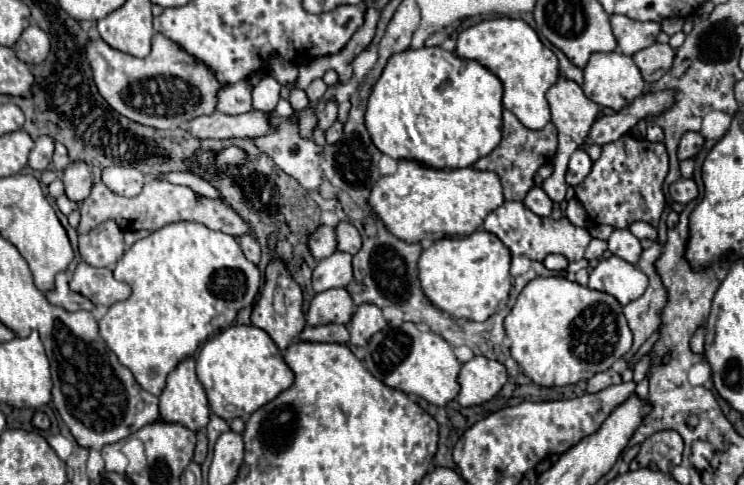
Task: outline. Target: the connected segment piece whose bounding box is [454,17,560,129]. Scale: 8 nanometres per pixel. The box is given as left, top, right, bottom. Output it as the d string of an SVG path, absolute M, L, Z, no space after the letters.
M496 17L484 19L464 29L456 39L456 51L462 59L472 59L492 71L504 85L504 107L512 111L528 129L542 129L550 121L546 91L558 79L558 59L546 49L536 31L522 19Z

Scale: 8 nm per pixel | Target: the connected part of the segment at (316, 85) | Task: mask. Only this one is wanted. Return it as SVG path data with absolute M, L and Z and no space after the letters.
M314 79L314 81L310 83L310 87L306 89L306 95L308 95L310 103L316 103L316 101L324 95L324 91L326 91L326 83L324 83L322 79Z

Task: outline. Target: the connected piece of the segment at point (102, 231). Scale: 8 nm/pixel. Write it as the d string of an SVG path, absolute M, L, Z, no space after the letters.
M106 221L78 237L78 251L88 265L110 267L124 255L124 233L114 221Z

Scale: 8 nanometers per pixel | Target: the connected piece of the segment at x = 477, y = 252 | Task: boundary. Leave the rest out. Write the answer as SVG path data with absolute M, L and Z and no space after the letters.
M476 231L462 239L440 239L422 251L418 259L418 273L422 291L438 309L456 319L486 321L496 307L508 299L510 293L510 249L492 233Z

